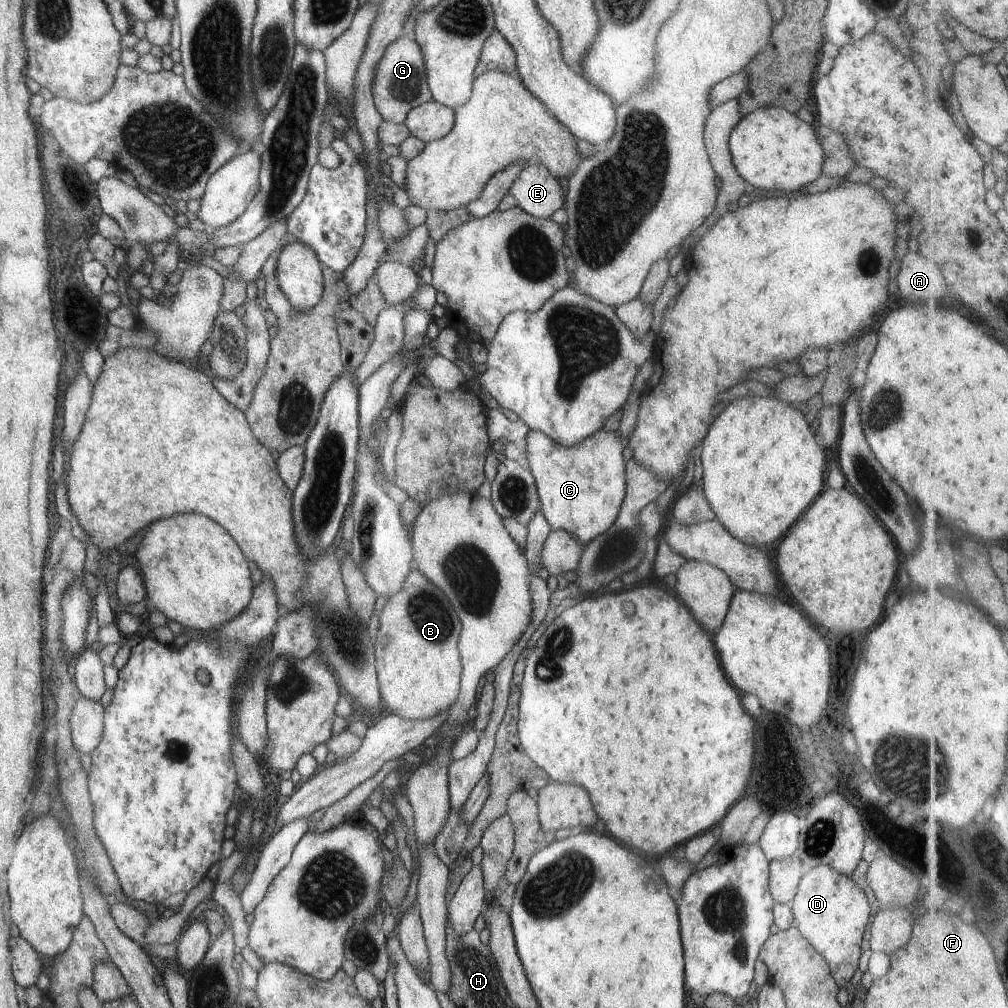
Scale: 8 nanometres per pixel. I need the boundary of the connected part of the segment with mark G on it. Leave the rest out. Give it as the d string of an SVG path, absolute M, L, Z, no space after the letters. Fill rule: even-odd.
M399 36L387 44L381 60L375 66L371 82L371 98L383 121L403 123L406 114L416 106L431 99L421 49L415 40Z

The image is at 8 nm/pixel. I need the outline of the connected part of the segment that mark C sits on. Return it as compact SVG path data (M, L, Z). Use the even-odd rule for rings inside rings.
M599 429L567 448L541 431L528 430L521 456L533 475L540 511L552 530L565 530L584 546L613 524L626 493L622 451L627 441L617 430Z

